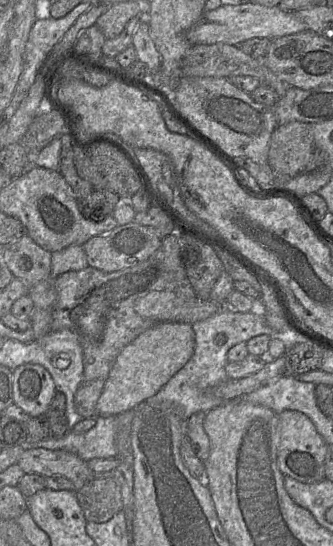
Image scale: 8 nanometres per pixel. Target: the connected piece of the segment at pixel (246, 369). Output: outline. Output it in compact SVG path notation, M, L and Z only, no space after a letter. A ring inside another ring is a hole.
M240 342L229 349L227 361L225 372L228 378L238 379L260 371L268 362L268 358L250 354L246 342Z

